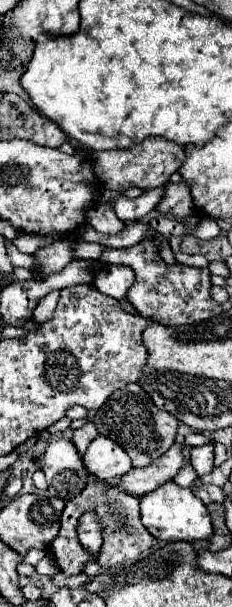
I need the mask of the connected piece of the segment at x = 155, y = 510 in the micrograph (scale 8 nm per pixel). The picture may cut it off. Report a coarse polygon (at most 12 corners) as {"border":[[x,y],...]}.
{"border":[[166,482],[140,498],[158,540],[212,538],[210,514],[190,488]]}

